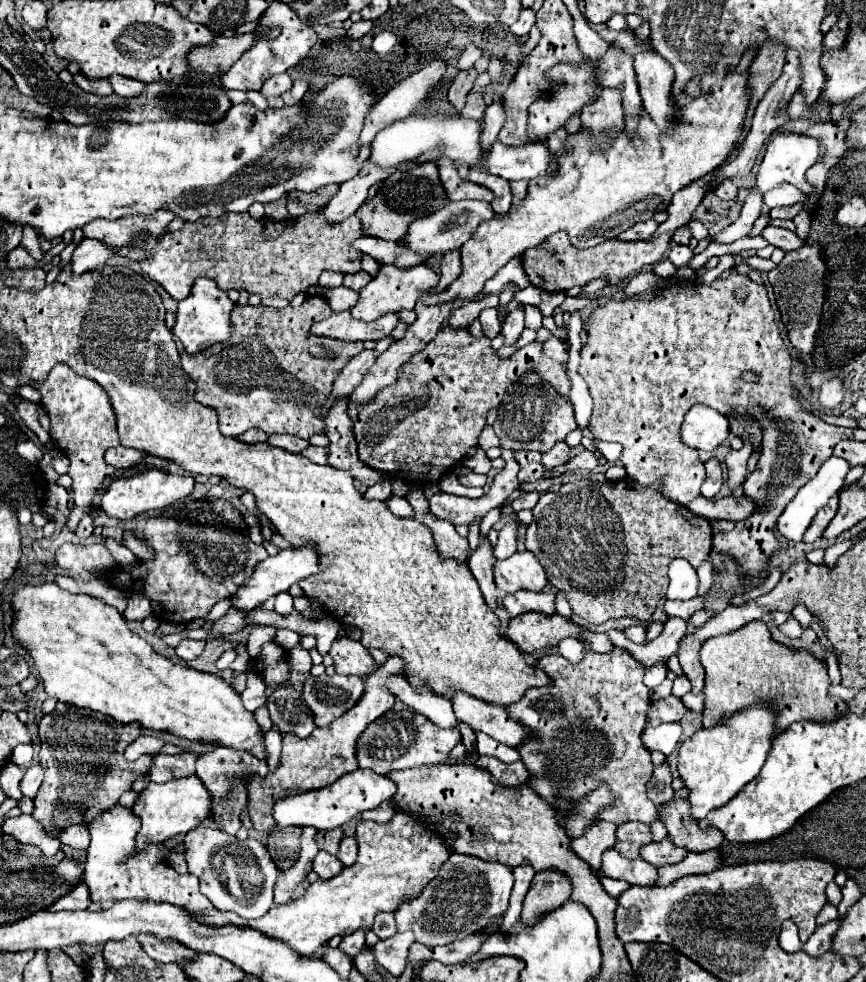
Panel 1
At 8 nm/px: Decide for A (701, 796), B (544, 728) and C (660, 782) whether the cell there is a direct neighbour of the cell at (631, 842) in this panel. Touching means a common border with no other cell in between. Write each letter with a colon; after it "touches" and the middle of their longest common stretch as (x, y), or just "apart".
A: apart
B: touches (634, 820)
C: apart

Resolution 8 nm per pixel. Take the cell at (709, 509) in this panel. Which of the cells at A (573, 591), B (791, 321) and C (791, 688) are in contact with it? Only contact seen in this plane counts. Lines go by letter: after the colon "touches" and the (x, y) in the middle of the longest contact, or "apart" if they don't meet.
A: touches (697, 515)
B: apart
C: apart

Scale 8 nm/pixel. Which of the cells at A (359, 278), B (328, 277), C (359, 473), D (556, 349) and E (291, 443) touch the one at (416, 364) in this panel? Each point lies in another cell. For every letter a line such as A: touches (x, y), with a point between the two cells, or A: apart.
A: apart
B: apart
C: touches (356, 446)
D: touches (551, 358)
E: apart

